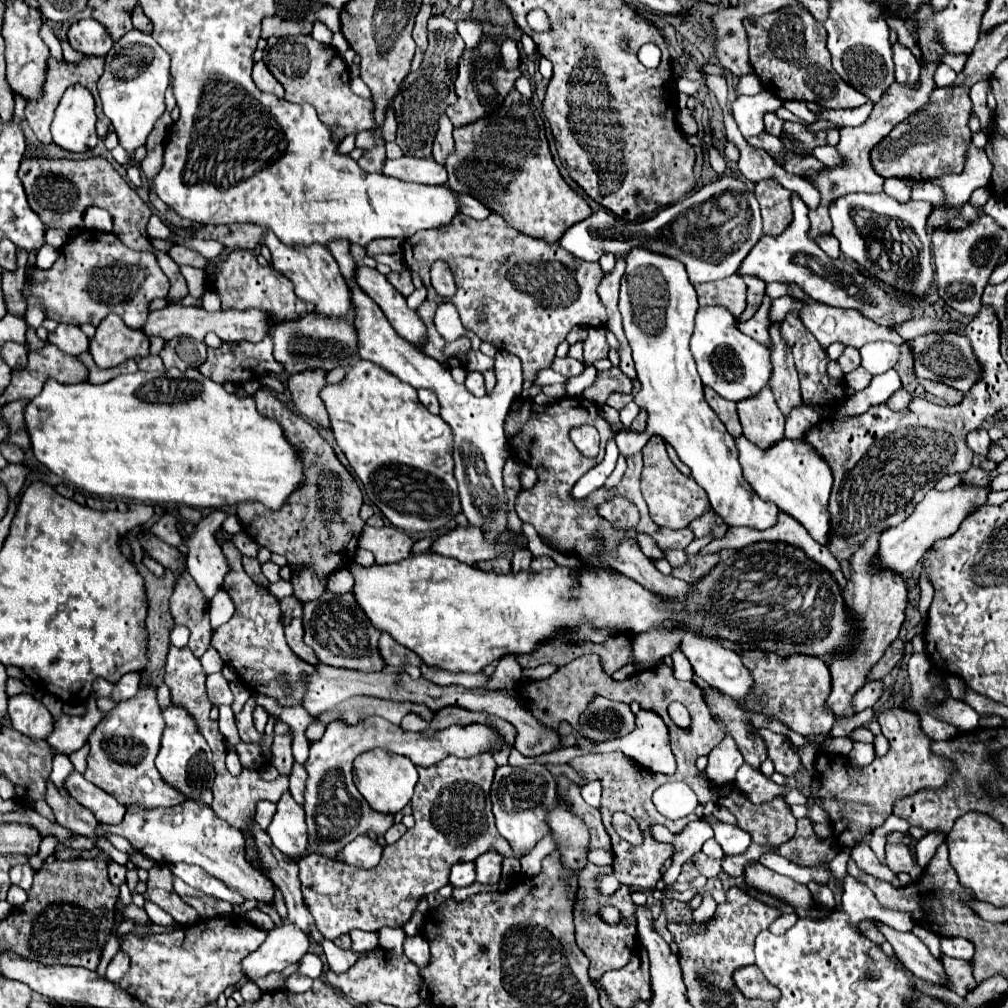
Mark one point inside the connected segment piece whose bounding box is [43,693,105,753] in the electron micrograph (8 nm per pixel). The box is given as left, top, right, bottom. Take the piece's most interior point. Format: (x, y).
(70, 733)

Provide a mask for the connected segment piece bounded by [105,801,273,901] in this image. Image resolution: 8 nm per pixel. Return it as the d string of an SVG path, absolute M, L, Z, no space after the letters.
M185 801L175 807L155 807L155 809L129 805L121 825L115 827L115 831L111 831L111 825L105 825L105 829L109 833L125 837L139 853L155 859L157 863L199 865L209 875L221 879L225 885L239 889L239 893L245 899L273 901L273 883L267 877L263 877L261 871L255 871L245 861L243 835L225 821L221 821L213 813L213 809L203 803Z

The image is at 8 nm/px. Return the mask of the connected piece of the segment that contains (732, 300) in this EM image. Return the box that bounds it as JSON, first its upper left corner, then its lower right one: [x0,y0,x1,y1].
[695,274,747,317]

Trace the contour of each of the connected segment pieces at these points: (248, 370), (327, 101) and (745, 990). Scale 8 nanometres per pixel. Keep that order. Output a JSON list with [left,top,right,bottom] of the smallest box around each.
[[199,335,285,385],[263,35,375,137],[733,965,779,1001]]

